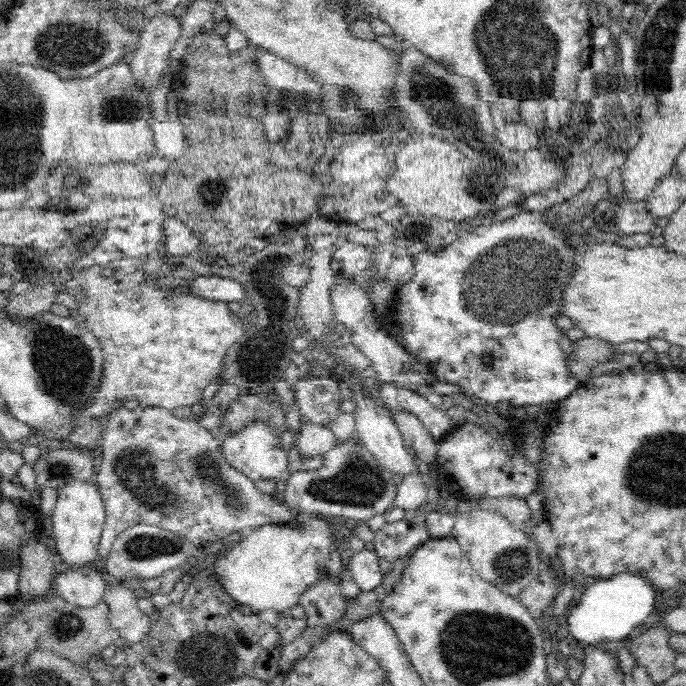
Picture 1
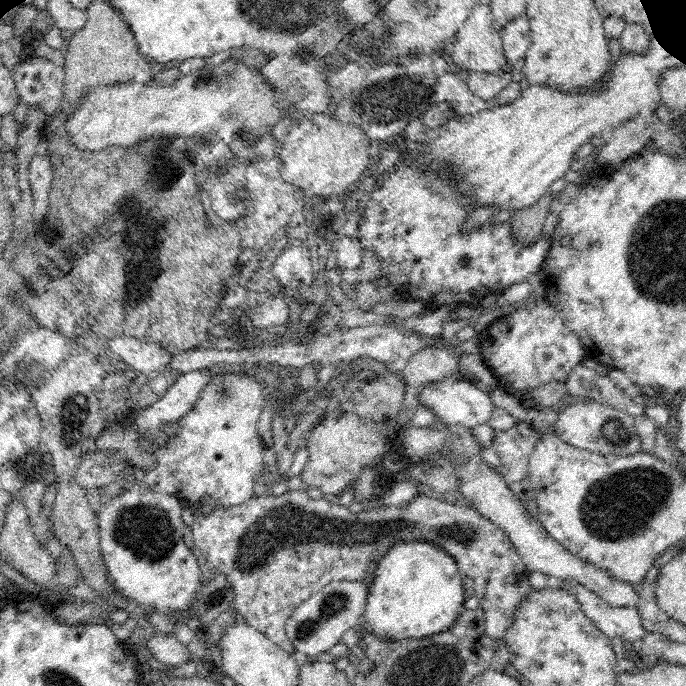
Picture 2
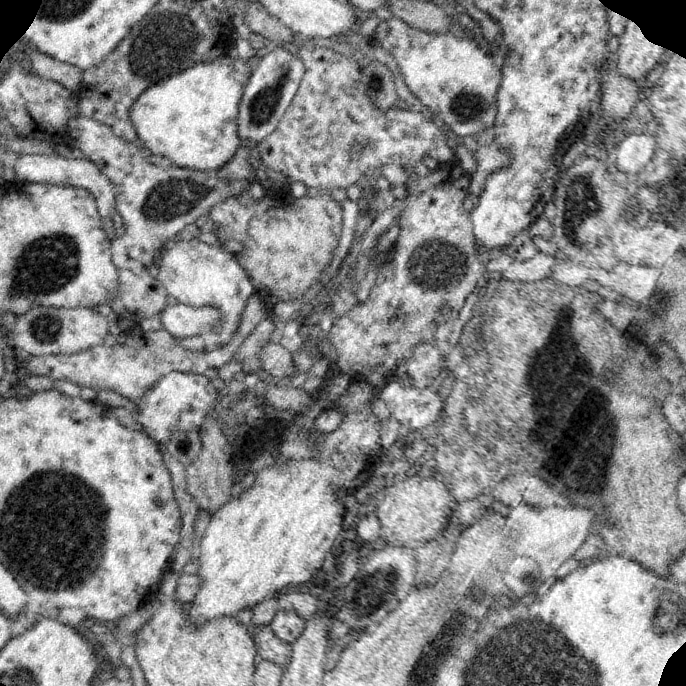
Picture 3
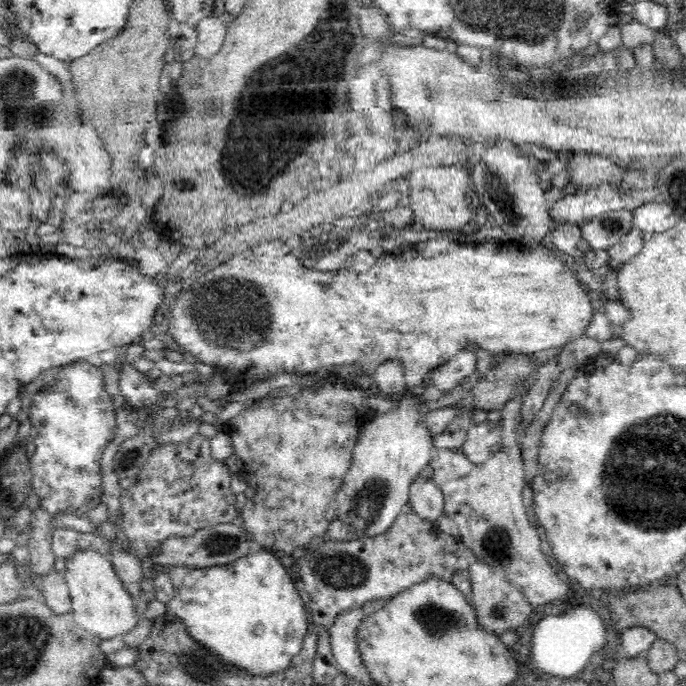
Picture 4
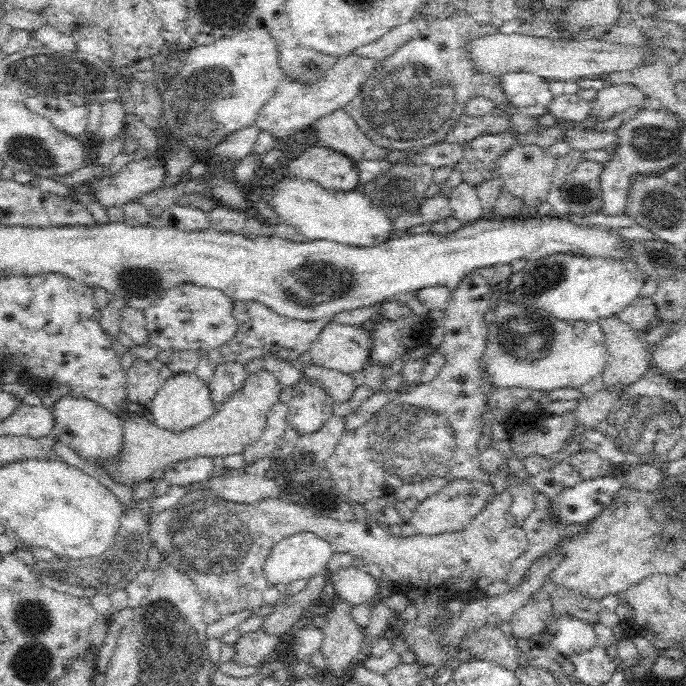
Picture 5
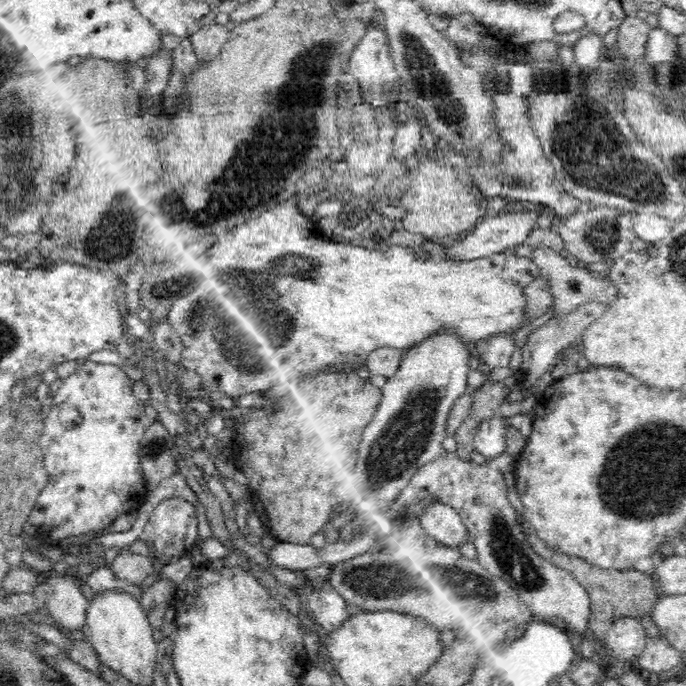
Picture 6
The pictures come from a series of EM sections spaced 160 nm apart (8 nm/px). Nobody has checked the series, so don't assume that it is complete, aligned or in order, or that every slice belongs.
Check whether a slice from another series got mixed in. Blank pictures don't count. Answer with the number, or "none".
5

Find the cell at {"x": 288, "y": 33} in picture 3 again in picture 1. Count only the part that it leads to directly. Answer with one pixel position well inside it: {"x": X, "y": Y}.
{"x": 124, "y": 610}

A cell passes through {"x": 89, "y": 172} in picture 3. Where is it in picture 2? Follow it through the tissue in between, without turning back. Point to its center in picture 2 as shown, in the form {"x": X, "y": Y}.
{"x": 626, "y": 622}

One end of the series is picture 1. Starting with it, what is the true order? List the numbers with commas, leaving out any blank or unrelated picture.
1, 2, 3, 4, 6

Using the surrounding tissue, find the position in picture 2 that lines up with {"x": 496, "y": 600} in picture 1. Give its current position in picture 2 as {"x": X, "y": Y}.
{"x": 620, "y": 457}

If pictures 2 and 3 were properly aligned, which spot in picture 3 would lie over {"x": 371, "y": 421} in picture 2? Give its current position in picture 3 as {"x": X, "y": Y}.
{"x": 293, "y": 278}

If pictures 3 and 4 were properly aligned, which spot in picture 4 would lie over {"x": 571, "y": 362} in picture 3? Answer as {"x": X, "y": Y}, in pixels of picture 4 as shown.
{"x": 227, "y": 146}

